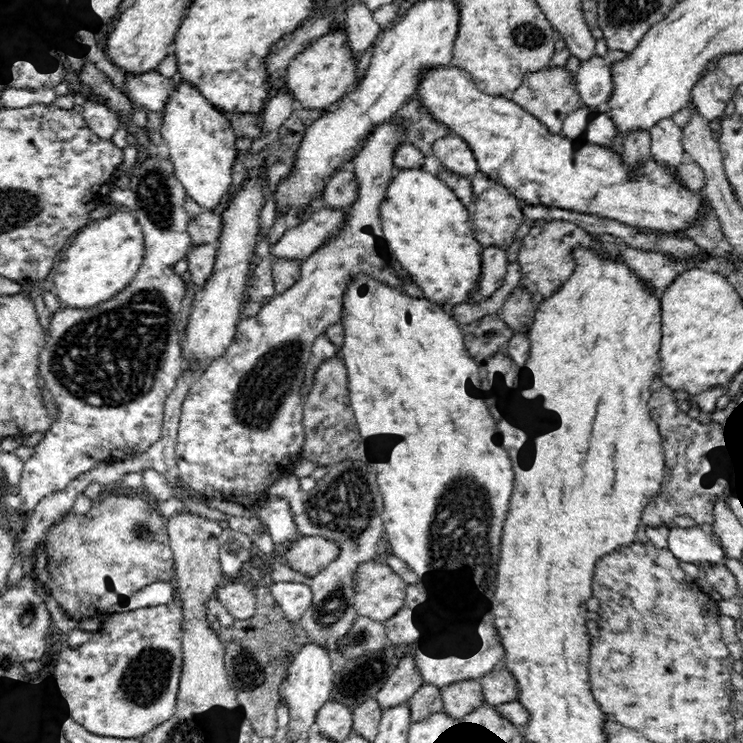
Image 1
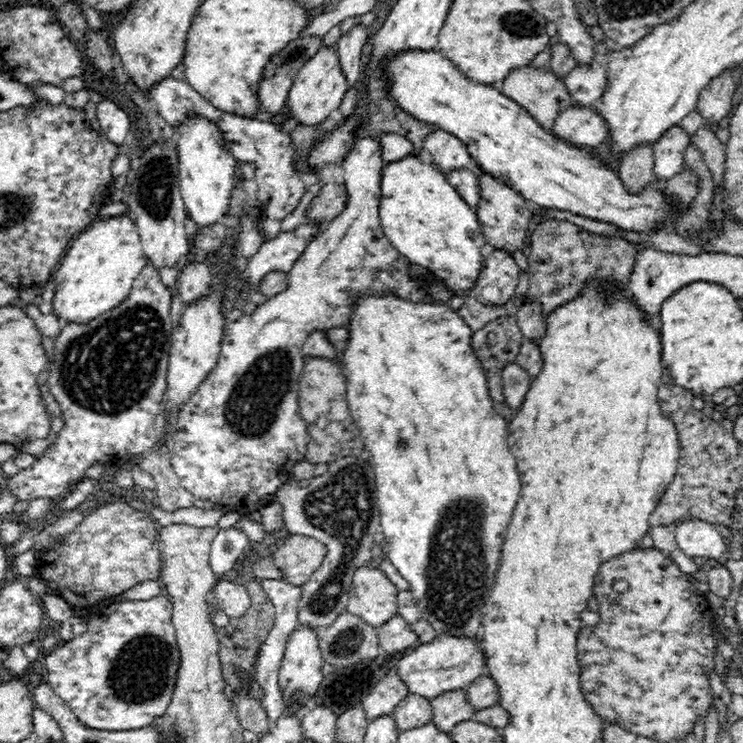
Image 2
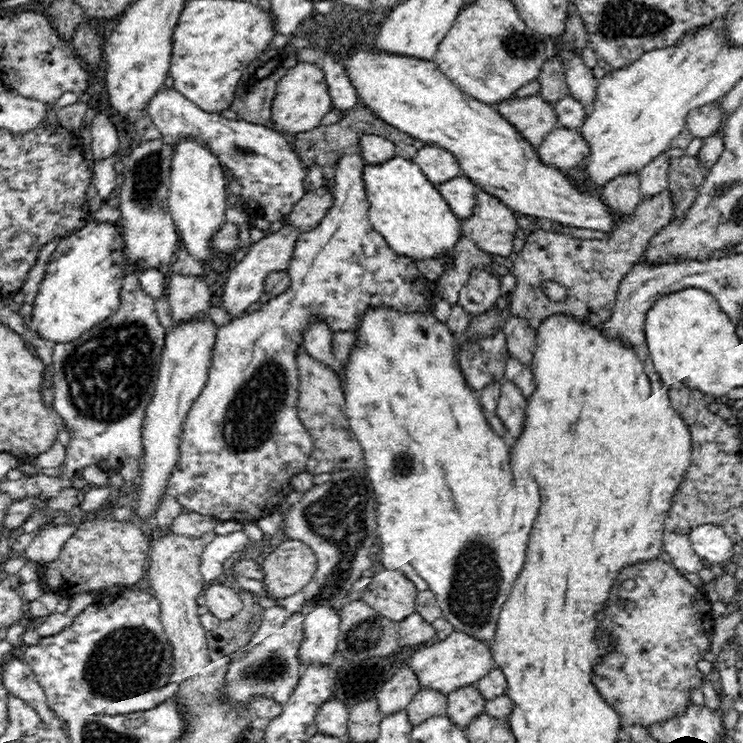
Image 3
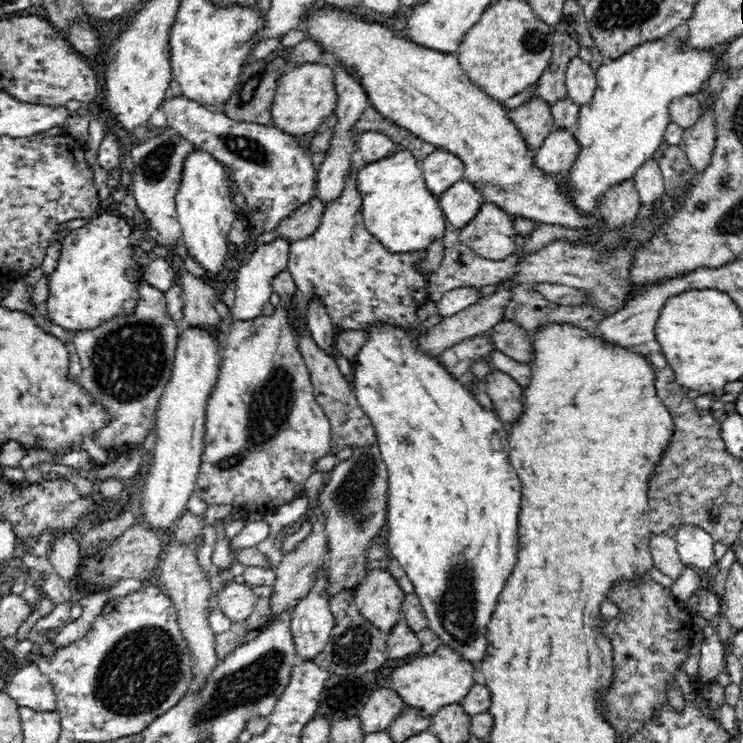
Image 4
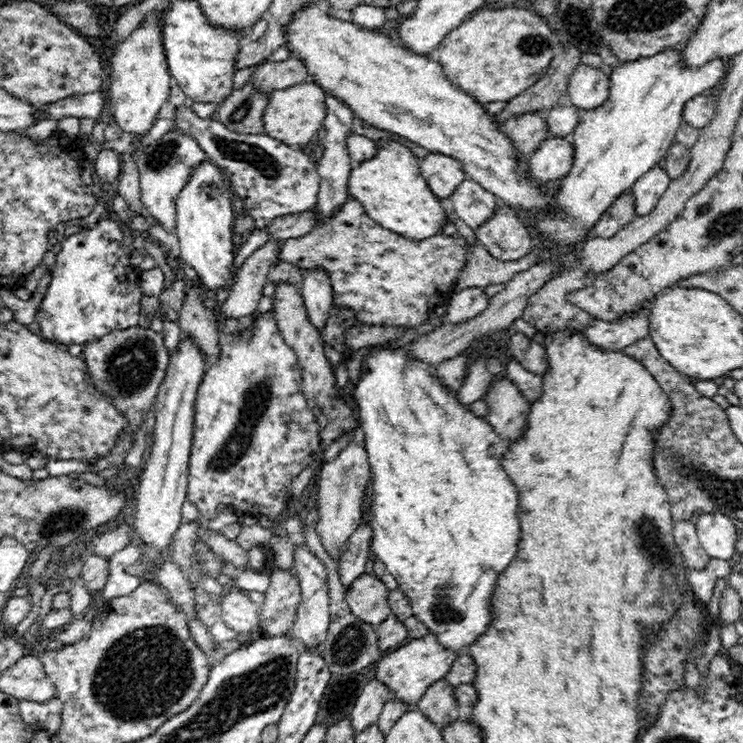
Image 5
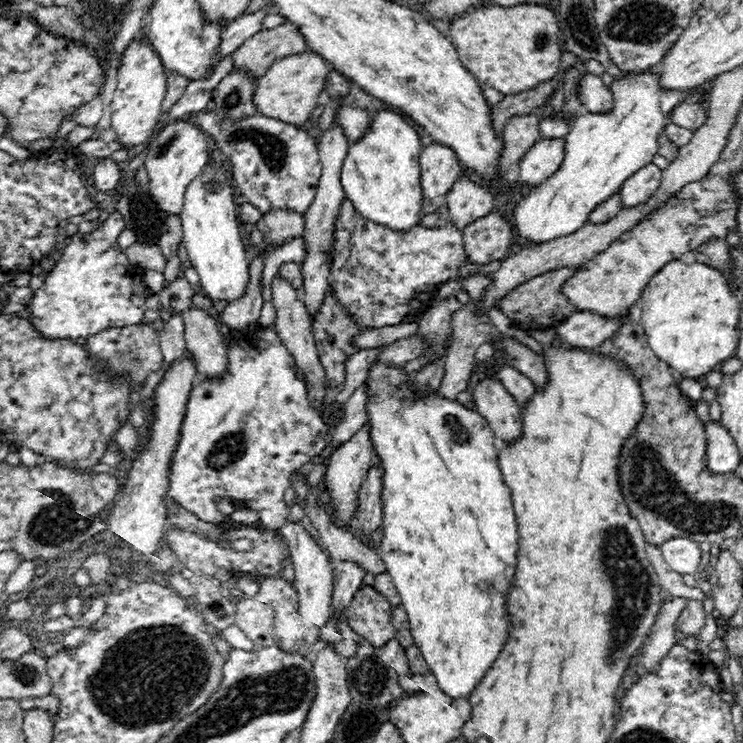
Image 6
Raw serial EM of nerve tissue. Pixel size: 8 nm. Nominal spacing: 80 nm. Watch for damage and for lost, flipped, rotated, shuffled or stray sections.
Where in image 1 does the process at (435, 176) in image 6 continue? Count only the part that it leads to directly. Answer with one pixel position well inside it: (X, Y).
(454, 154)

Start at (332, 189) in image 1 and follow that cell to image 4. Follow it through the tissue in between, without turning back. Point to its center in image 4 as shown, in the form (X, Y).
(304, 220)

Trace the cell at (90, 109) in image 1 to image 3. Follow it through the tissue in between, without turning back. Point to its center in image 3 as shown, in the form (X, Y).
(105, 139)

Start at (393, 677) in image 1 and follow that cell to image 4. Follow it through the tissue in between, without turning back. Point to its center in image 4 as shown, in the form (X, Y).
(380, 712)

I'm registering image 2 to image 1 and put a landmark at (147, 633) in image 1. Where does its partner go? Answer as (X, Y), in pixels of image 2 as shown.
(140, 626)

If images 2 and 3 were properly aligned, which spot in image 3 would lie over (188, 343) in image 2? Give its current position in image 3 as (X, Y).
(181, 349)

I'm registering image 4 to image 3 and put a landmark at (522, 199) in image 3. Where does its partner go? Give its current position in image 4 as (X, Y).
(521, 200)

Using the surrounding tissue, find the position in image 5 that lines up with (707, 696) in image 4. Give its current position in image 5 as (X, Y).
(733, 694)

